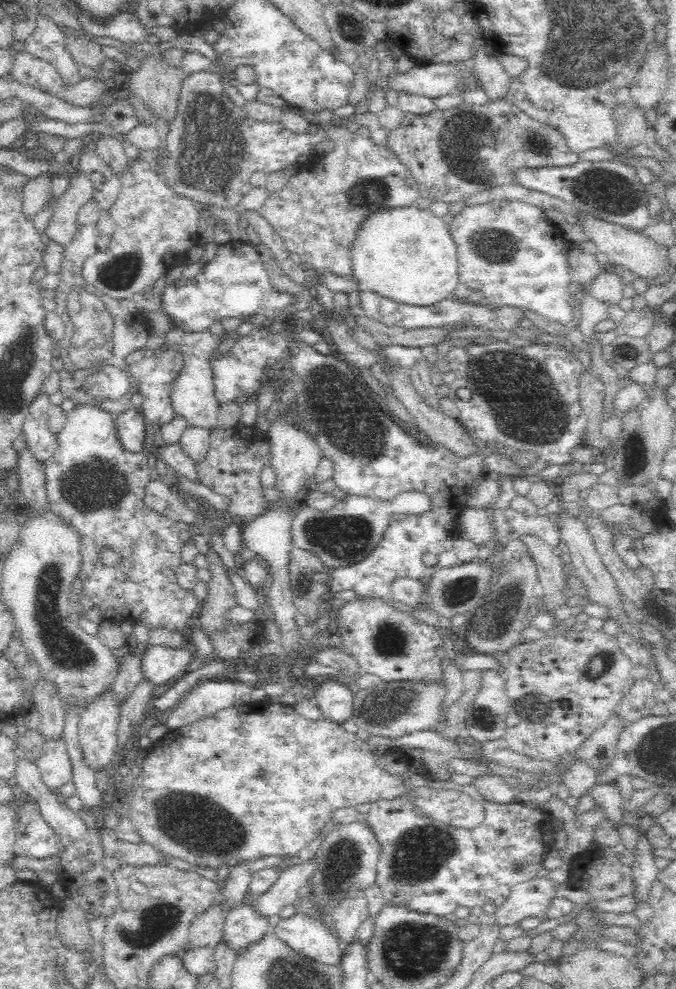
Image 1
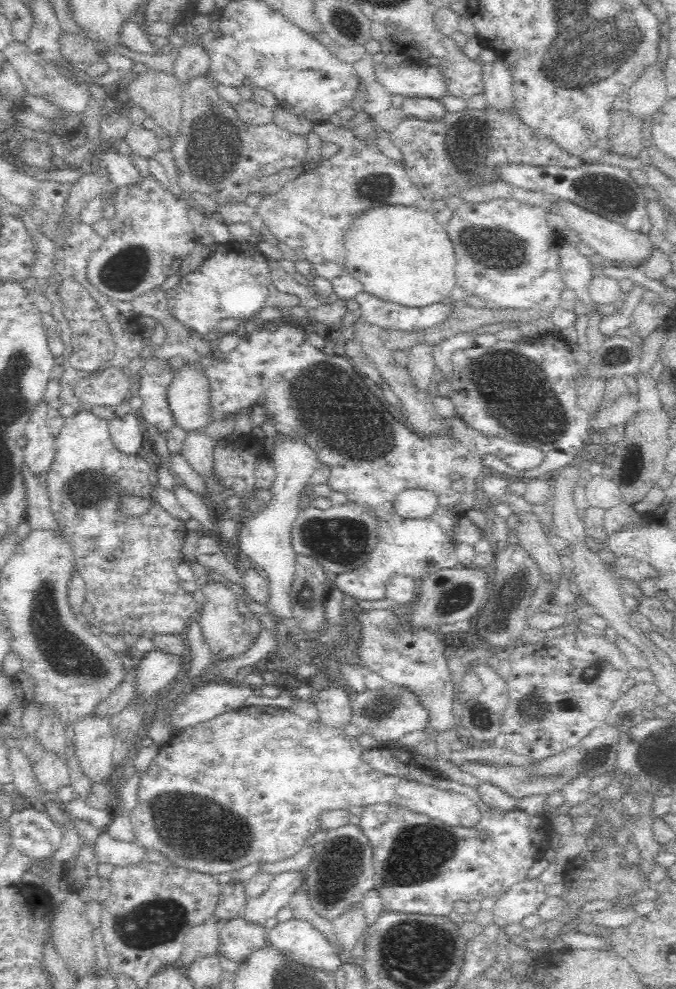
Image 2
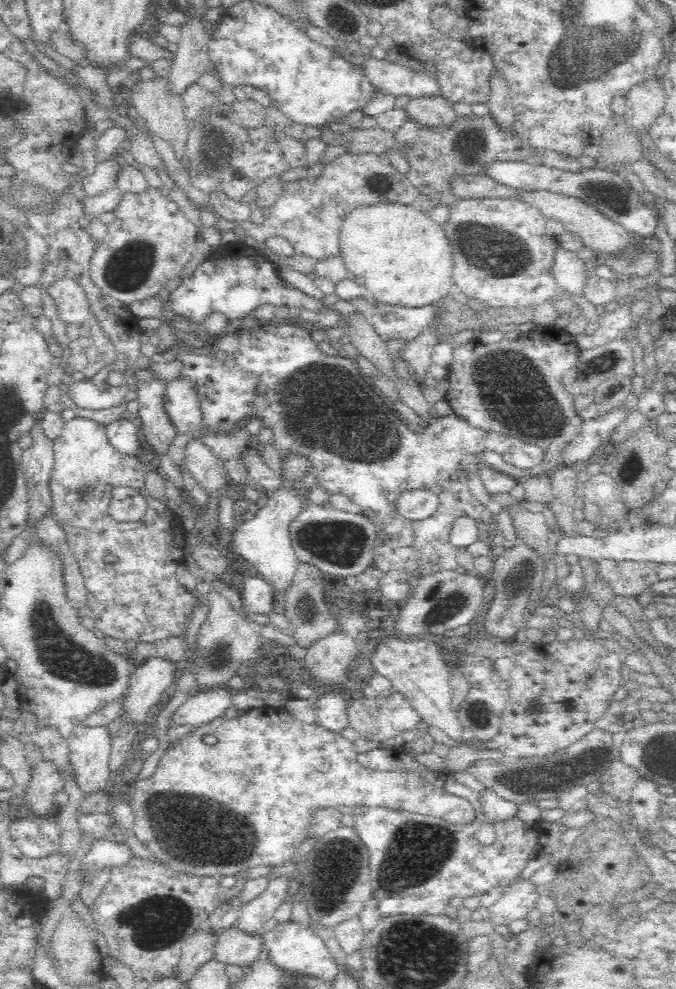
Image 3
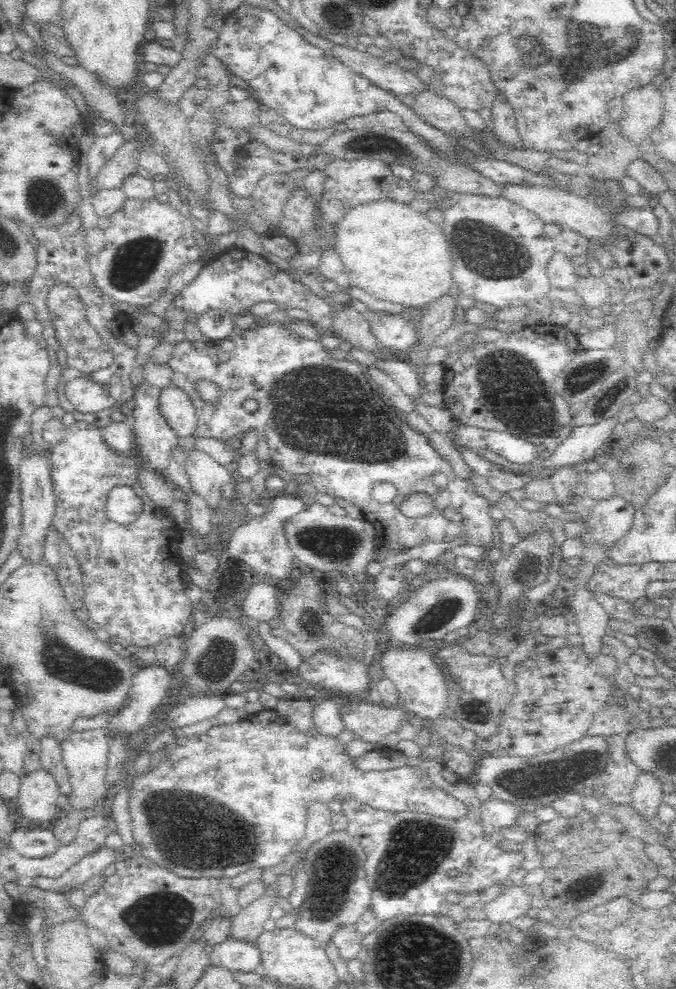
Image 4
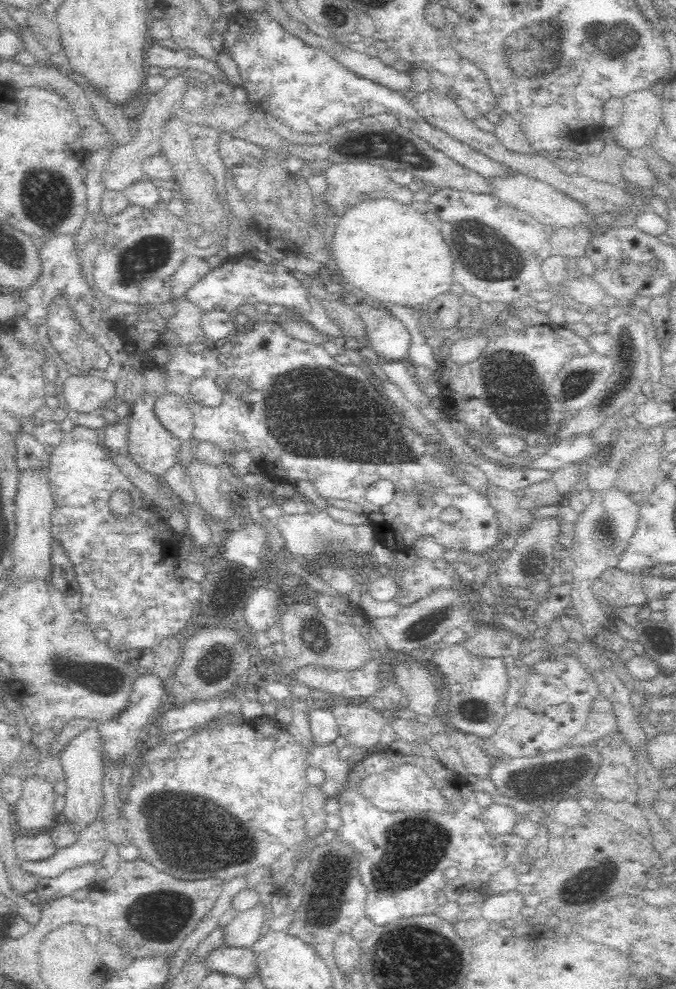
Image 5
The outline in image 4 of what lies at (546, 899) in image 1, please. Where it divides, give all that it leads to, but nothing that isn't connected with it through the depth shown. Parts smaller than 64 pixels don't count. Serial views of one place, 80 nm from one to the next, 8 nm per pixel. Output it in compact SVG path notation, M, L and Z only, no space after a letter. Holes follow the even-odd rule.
M512 888L486 904L486 916L490 922L510 922L528 910L528 896L522 888Z

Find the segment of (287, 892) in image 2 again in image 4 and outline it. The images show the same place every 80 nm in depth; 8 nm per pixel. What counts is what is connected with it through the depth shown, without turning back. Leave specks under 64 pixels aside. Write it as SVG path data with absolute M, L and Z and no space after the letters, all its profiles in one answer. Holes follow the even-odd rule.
M273 884L258 900L241 909L234 918L230 918L228 941L254 942L257 940L258 936L263 934L264 922L271 918L270 912L277 896L277 886Z

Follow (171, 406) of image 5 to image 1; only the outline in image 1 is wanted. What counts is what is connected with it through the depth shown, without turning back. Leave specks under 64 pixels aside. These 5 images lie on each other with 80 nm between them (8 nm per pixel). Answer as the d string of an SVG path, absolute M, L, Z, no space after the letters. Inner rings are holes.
M184 356L180 373L174 378L170 388L171 406L176 417L180 417L188 427L211 429L217 423L219 405L214 395L211 367L208 360L198 356Z

